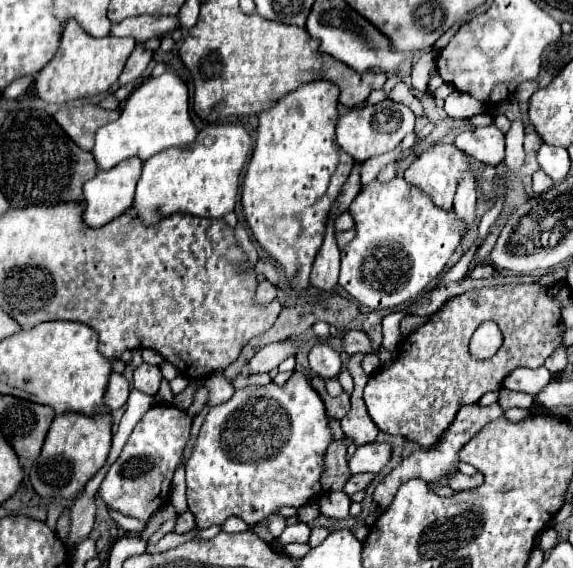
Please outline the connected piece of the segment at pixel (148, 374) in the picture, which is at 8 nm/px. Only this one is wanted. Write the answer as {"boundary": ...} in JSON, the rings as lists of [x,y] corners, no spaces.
{"boundary":[[[141,363],[133,373],[133,387],[147,395],[155,395],[159,391],[159,383],[161,383],[161,371],[157,365]]]}

